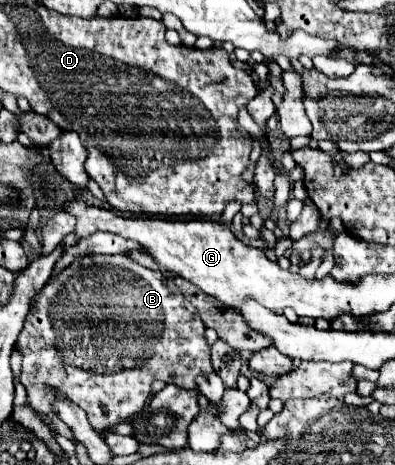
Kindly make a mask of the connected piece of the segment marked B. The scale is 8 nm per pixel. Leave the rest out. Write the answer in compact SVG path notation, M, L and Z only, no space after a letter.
M89 255L75 259L55 279L51 279L27 315L27 323L17 339L17 349L23 355L19 383L27 389L29 405L45 415L51 433L59 434L77 443L75 435L54 413L51 402L55 391L69 395L79 405L95 431L105 435L111 427L141 413L151 393L151 381L161 379L185 389L197 389L195 379L213 371L209 359L209 345L205 339L205 323L181 291L161 271L137 265L125 255Z

